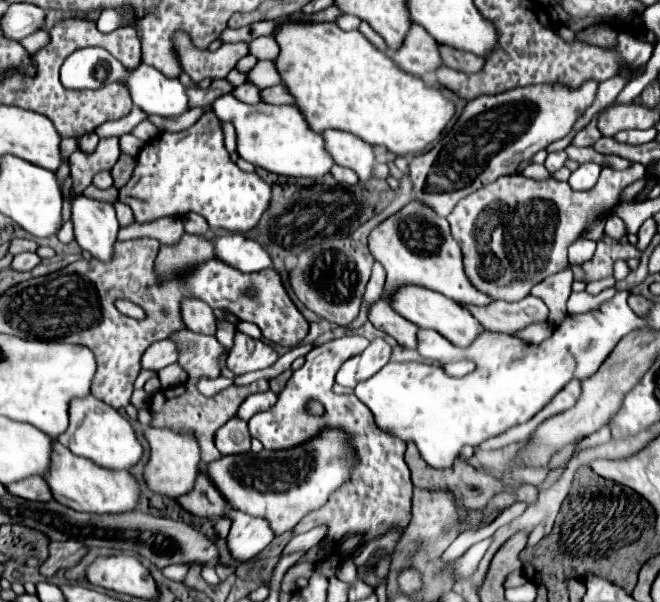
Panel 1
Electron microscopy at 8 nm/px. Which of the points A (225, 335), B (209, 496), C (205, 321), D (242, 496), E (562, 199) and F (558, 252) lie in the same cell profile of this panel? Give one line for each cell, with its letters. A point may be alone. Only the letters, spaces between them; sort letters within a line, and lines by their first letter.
A
B
C
D
E F

